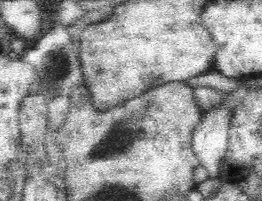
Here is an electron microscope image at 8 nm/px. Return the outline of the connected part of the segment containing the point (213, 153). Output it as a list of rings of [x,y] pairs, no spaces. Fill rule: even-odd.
[[[220,106],[216,110],[204,112],[202,122],[196,126],[194,138],[192,138],[192,150],[196,152],[200,166],[204,166],[210,174],[210,178],[220,180],[220,162],[228,154],[228,142],[230,142],[230,118],[234,112],[230,112],[226,106]]]

